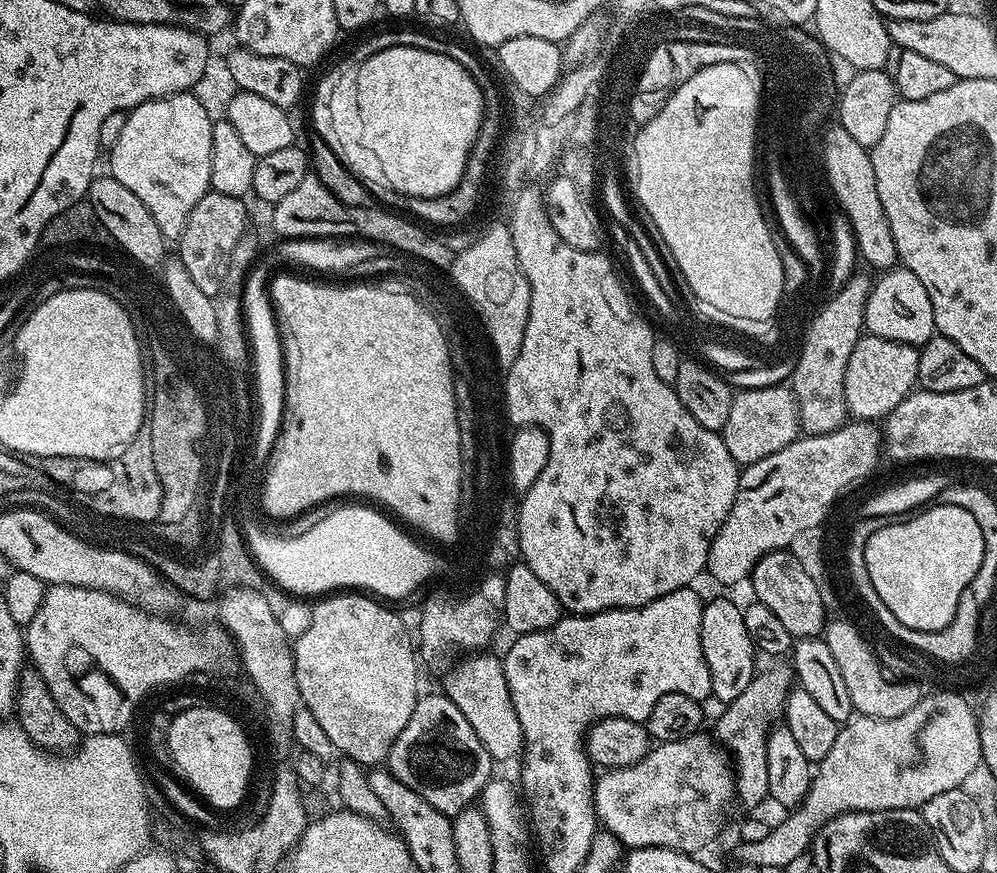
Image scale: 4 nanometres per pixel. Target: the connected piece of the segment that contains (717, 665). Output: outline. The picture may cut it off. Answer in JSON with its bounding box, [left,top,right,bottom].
[702,596,758,705]

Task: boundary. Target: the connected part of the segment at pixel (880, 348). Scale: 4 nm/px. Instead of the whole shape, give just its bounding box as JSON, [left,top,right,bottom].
[846,334,919,422]

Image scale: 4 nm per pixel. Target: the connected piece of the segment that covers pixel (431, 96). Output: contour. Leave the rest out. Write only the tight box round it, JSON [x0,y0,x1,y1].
[360,46,483,198]

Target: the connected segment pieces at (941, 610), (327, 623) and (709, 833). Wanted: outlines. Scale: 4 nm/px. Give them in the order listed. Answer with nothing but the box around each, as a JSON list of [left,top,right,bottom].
[[868,508,980,628],[292,594,418,766],[592,734,734,854]]

